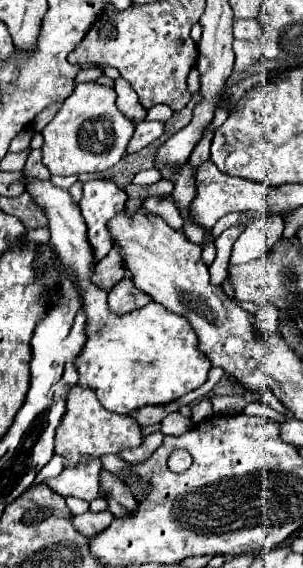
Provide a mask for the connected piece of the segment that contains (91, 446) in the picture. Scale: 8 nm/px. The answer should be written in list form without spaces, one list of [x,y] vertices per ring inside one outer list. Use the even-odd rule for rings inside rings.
[[[76,386],[68,394],[68,412],[64,414],[64,420],[56,432],[56,454],[64,458],[64,466],[72,468],[80,462],[82,456],[94,456],[102,458],[106,454],[120,454],[126,448],[136,448],[144,440],[140,424],[132,416],[120,416],[114,412],[108,412],[100,400],[96,400],[96,394],[88,388]]]

